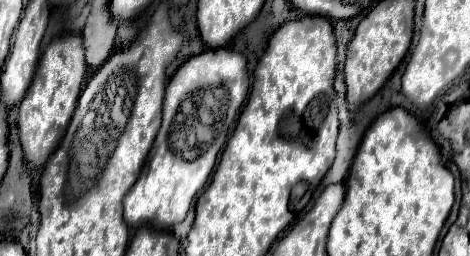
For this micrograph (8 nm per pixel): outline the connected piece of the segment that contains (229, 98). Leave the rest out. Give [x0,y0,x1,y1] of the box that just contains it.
[125,48,249,226]

